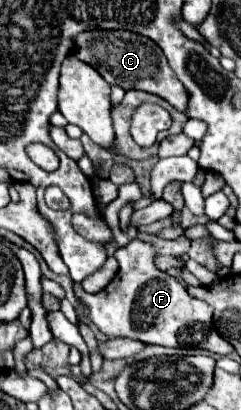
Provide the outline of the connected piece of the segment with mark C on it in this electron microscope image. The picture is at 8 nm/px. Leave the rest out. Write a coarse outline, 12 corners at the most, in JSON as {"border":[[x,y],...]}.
{"border":[[90,30],[76,56],[124,90],[186,112],[188,92],[160,46],[126,30]]}

